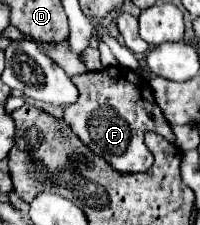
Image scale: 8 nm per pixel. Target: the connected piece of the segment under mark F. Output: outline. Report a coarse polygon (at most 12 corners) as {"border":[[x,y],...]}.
{"border":[[123,66],[71,78],[63,120],[119,172],[147,172],[143,134],[175,142],[151,86]]}

